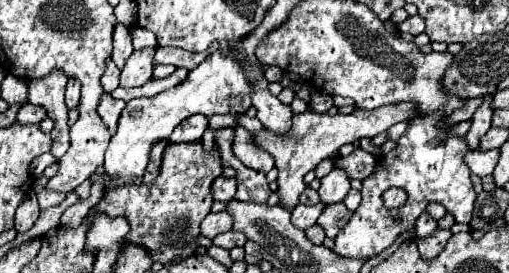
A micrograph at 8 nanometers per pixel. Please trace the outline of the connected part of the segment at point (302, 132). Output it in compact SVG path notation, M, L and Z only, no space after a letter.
M403 101L403 103L395 103L395 105L383 105L377 109L359 109L355 107L353 113L349 115L319 115L313 111L305 111L299 115L293 115L293 127L291 127L291 135L287 137L277 137L271 135L271 131L261 131L255 133L255 143L259 143L259 147L263 147L267 153L273 155L275 159L275 167L279 169L279 177L277 177L277 195L279 195L279 207L293 211L293 207L299 205L299 197L305 191L305 183L303 177L305 173L313 171L323 159L335 155L339 151L341 145L345 143L357 143L363 137L373 139L379 133L385 133L391 125L401 123L401 121L409 121L423 115L419 111L419 107L413 101Z

